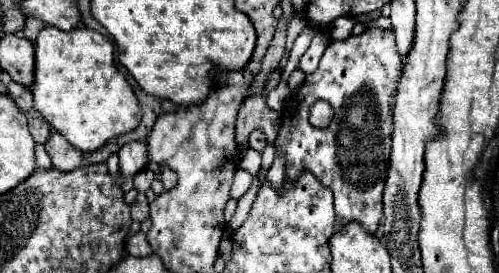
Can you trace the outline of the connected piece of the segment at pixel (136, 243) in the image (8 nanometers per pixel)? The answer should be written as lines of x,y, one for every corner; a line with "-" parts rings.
137,232
129,238
127,242
127,252
131,256
149,256
151,254
151,248
149,248
149,242
145,240
145,234
143,232

